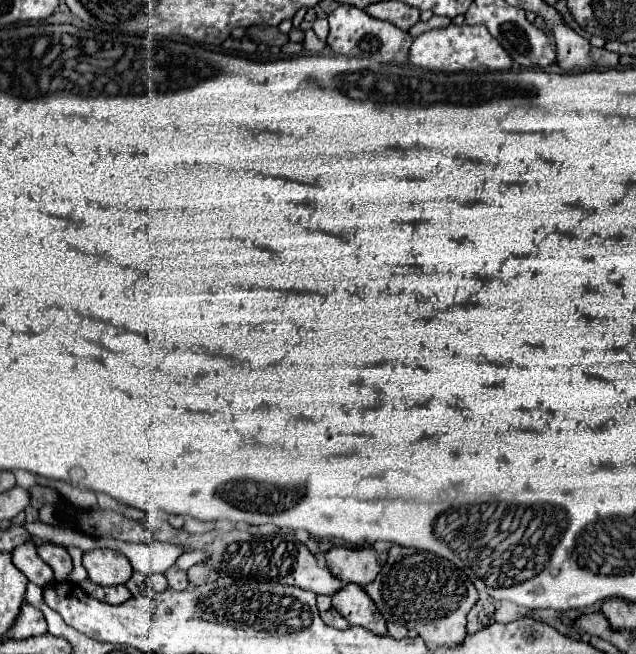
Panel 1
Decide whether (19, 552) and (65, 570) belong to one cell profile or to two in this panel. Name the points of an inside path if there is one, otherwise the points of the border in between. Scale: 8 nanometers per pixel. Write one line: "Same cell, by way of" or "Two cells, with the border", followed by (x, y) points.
Two cells, with the border (36, 547), (37, 554), (39, 554), (39, 556), (51, 567), (51, 570), (54, 572), (55, 581)

